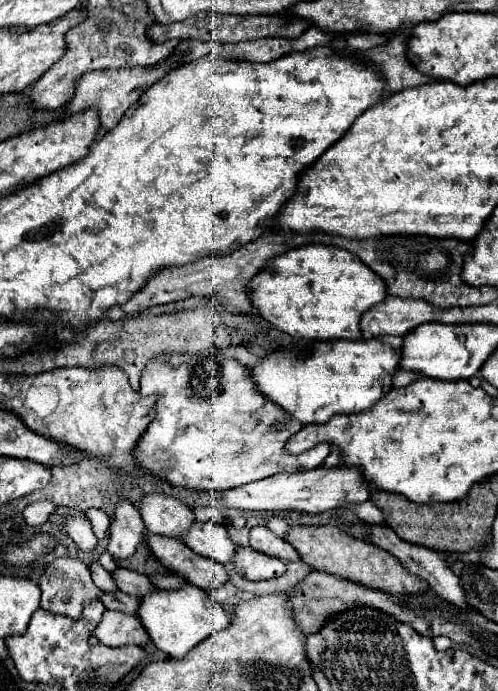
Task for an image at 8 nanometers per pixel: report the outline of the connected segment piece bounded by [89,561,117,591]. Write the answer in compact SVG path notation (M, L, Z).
M97 561L89 563L89 571L93 577L93 583L101 589L101 591L117 591L117 587L113 585L113 579L109 575L109 571L105 571Z

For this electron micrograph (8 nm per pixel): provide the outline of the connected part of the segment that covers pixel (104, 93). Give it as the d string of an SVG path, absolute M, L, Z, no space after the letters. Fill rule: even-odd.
M167 59L167 61L161 61L157 65L151 65L151 67L125 67L125 69L105 69L105 71L89 71L85 73L79 81L77 81L77 93L73 97L73 101L69 103L69 111L67 115L73 111L77 113L79 109L85 109L85 107L97 107L99 109L99 115L101 115L101 127L105 131L113 129L123 113L135 105L139 101L139 97L143 95L143 91L147 87L151 87L153 83L157 83L159 79L163 79L177 63L173 63L173 59Z

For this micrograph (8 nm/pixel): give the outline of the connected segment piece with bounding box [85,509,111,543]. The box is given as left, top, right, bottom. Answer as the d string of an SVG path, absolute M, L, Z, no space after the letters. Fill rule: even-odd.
M89 509L89 511L85 511L85 515L91 519L93 531L95 531L95 535L97 535L99 543L101 543L105 539L105 535L107 535L107 529L109 529L109 523L111 523L109 515L103 509Z

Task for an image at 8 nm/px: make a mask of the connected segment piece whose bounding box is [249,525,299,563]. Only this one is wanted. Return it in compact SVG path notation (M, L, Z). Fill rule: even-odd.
M255 525L251 527L251 533L249 533L249 547L259 551L259 553L265 553L269 557L277 557L281 561L297 561L299 559L299 553L281 537L277 537L275 533L271 533L267 527L263 525Z

